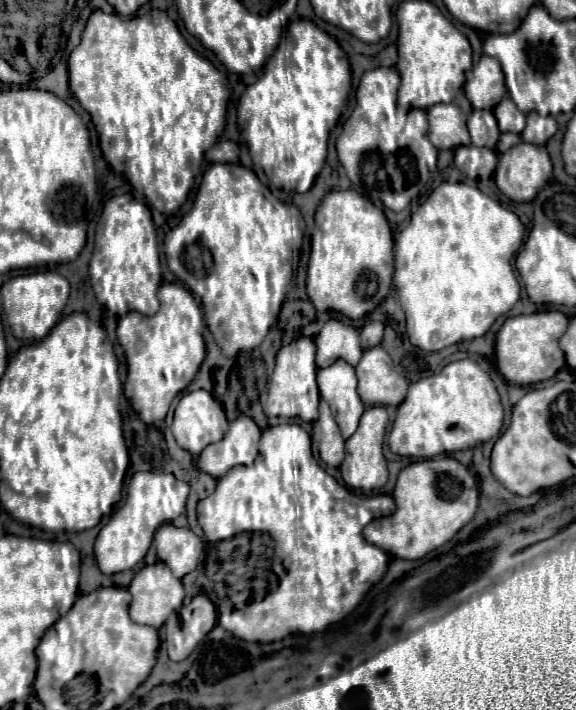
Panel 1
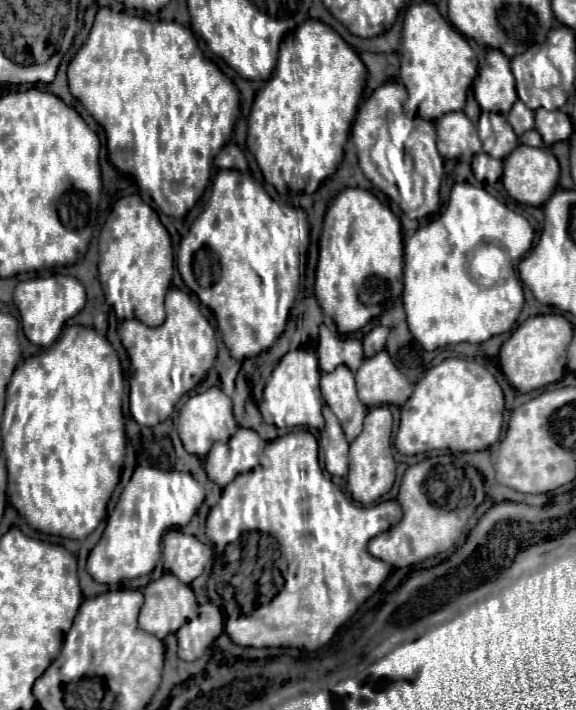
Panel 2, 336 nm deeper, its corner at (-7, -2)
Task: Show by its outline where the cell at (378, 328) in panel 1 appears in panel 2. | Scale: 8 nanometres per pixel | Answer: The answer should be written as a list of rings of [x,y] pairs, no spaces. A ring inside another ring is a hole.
[[[377,326],[377,328],[373,328],[373,330],[363,338],[365,356],[367,356],[367,358],[371,358],[373,354],[381,352],[381,350],[385,348],[387,336],[389,336],[389,328],[387,328],[387,326]]]

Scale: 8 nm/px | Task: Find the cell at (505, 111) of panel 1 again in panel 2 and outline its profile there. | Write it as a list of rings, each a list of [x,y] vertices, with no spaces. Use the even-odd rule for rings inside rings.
[[[517,100],[507,116],[511,128],[515,130],[517,136],[521,136],[523,132],[531,130],[533,128],[533,110],[529,110],[521,100]]]

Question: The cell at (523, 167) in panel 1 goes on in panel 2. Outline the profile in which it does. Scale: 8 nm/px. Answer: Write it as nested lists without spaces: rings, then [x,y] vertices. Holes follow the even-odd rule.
[[[521,144],[505,158],[503,186],[507,194],[521,204],[541,206],[557,188],[557,180],[559,180],[559,162],[549,148],[531,148]]]

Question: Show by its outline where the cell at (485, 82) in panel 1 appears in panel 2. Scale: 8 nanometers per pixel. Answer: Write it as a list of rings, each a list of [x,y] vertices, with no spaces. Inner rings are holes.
[[[489,50],[485,66],[479,70],[479,76],[473,82],[475,98],[485,112],[509,114],[511,106],[517,100],[515,78],[509,68],[509,58],[501,50]]]

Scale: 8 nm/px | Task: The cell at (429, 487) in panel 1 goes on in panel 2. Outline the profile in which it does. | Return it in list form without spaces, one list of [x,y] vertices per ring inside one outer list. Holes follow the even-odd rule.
[[[451,454],[427,458],[415,466],[409,466],[403,474],[397,496],[397,502],[403,508],[403,518],[389,532],[371,538],[369,552],[395,568],[411,566],[429,556],[445,552],[461,536],[461,530],[483,498],[483,476],[473,466]]]

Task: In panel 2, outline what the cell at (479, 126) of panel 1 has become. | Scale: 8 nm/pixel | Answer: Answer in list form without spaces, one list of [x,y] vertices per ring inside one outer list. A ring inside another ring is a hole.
[[[482,112],[477,128],[483,152],[493,158],[505,158],[503,154],[509,154],[519,144],[517,135],[501,114]]]

